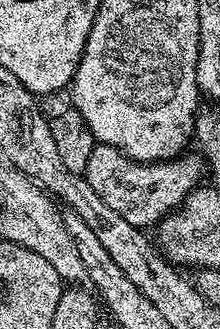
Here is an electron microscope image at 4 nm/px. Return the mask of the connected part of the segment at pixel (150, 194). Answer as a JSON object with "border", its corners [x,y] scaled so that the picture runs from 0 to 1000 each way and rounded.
{"border":[[[441,435],[409,468],[409,495],[391,505],[377,538],[391,553],[409,553],[427,590],[445,590],[445,602],[500,626],[500,638],[555,650],[555,663],[573,663],[573,675],[614,693],[673,699],[673,690],[686,696],[723,684],[768,644],[791,644],[832,623],[836,605],[886,571],[914,568],[909,486],[855,471],[823,468],[768,492],[645,498],[627,486],[595,486],[518,444]]]}

